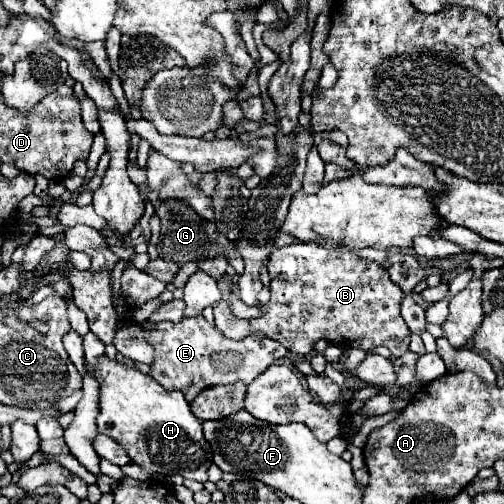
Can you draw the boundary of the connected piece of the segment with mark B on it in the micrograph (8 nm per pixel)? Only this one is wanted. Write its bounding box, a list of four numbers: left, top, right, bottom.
[213,240,409,358]

